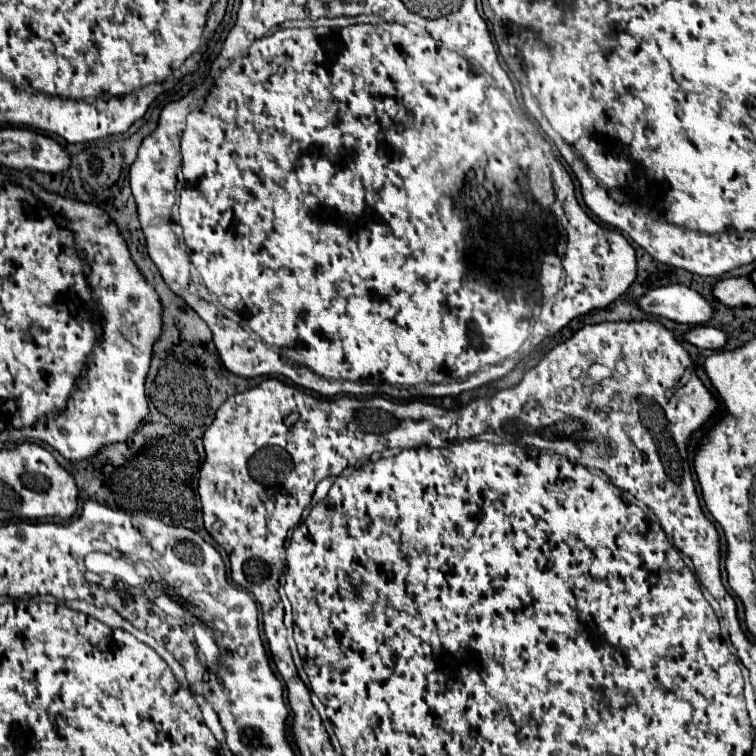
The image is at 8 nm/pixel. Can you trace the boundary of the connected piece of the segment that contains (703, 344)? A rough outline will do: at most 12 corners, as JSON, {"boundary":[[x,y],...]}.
{"boundary":[[694,327],[684,339],[700,349],[722,349],[728,335],[716,327]]}

